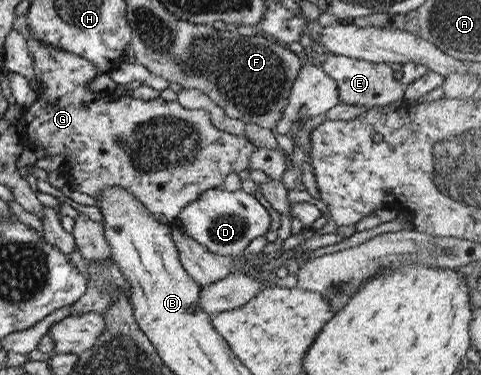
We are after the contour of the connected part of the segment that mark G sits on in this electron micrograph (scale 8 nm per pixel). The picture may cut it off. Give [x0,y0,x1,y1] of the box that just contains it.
[21,34,256,225]

